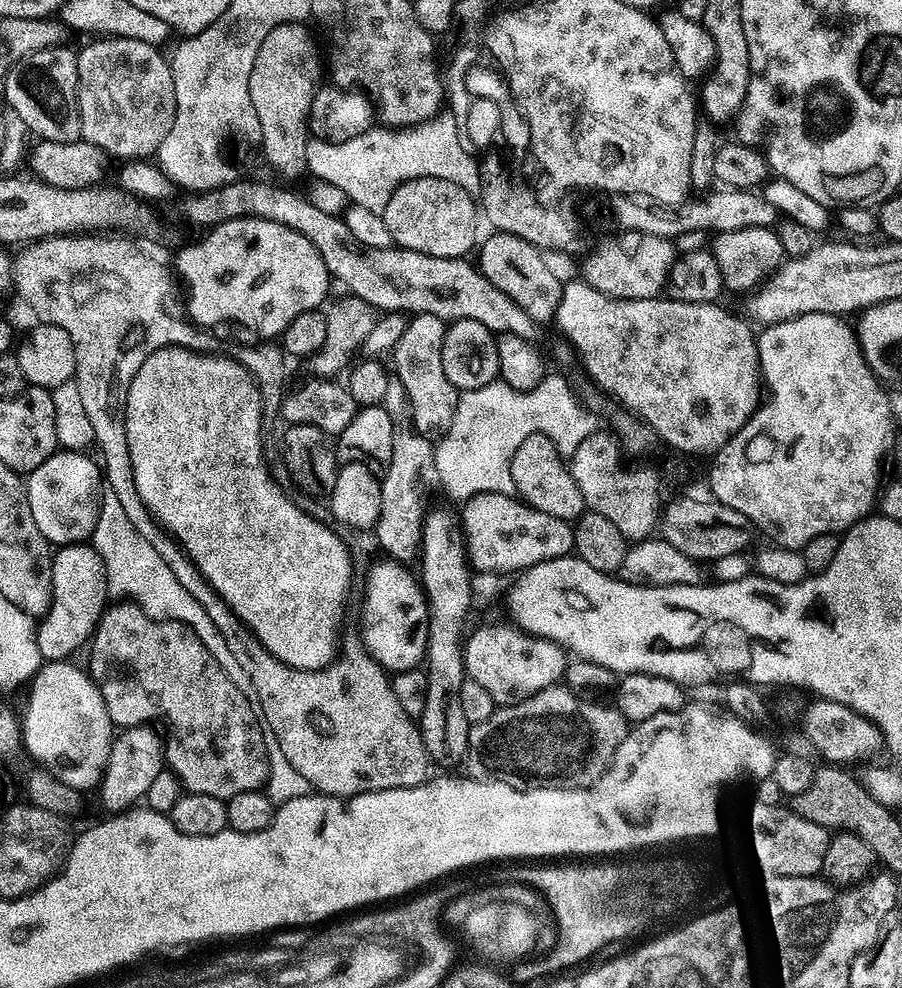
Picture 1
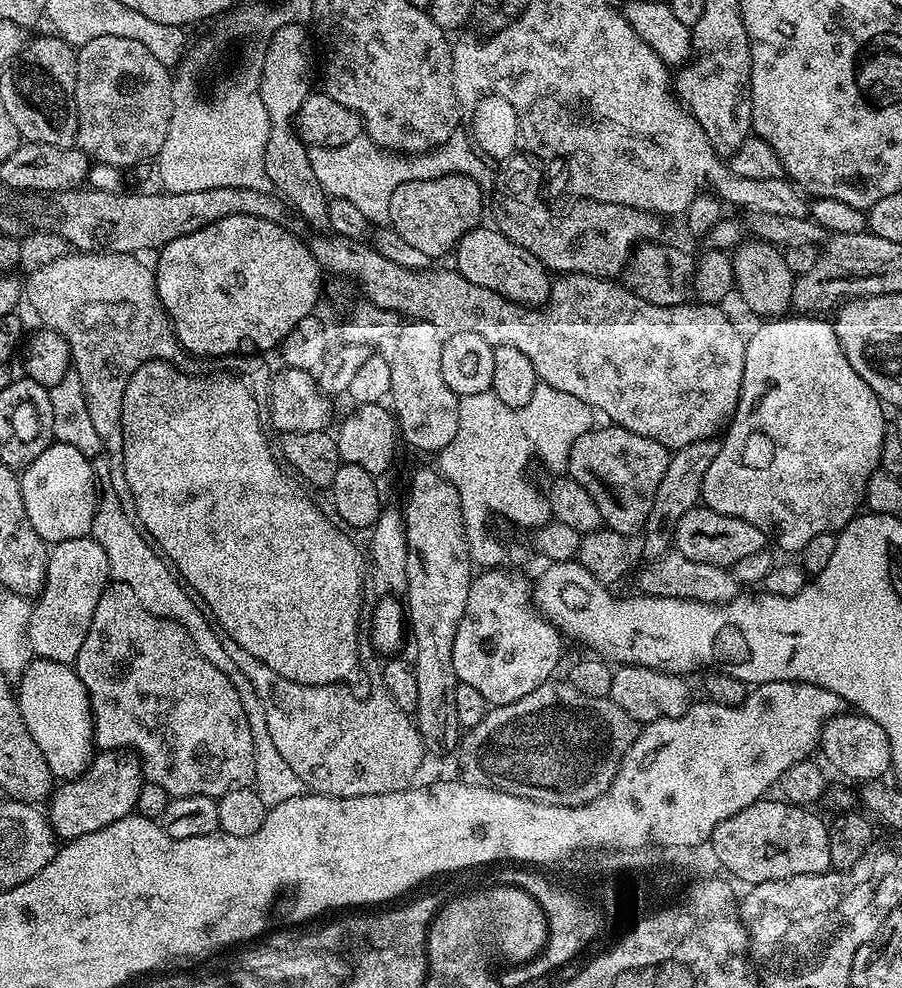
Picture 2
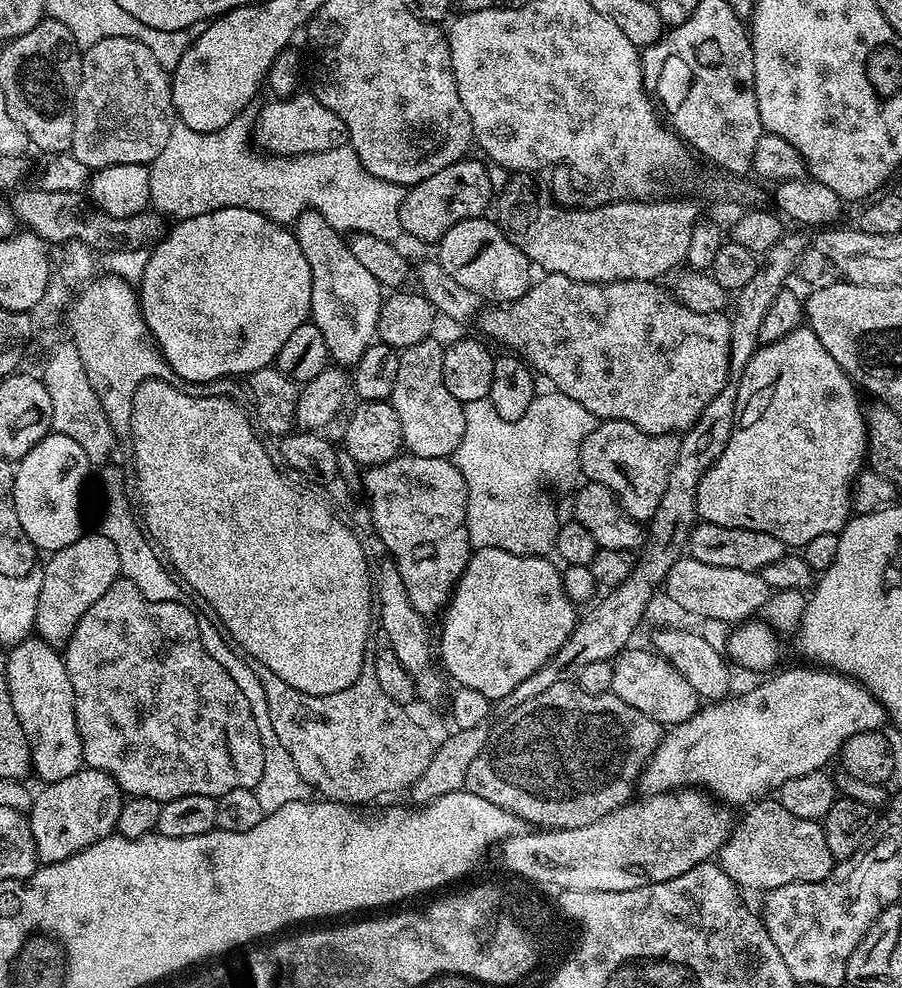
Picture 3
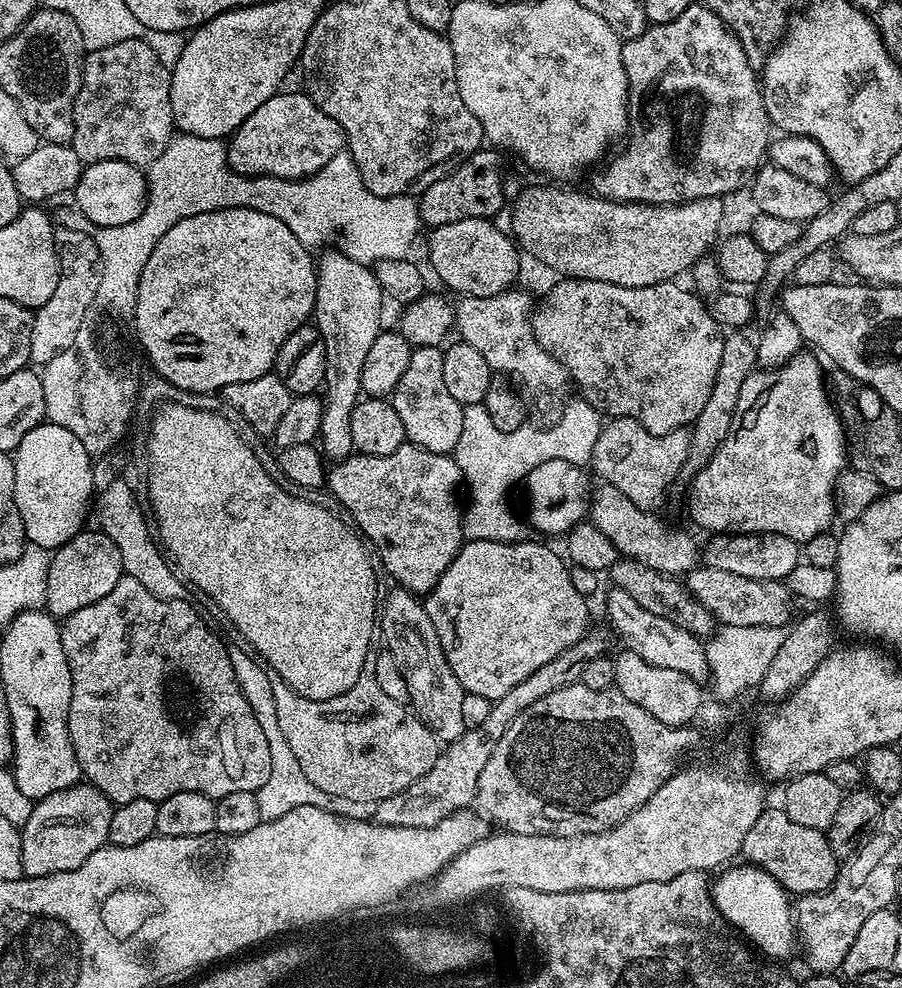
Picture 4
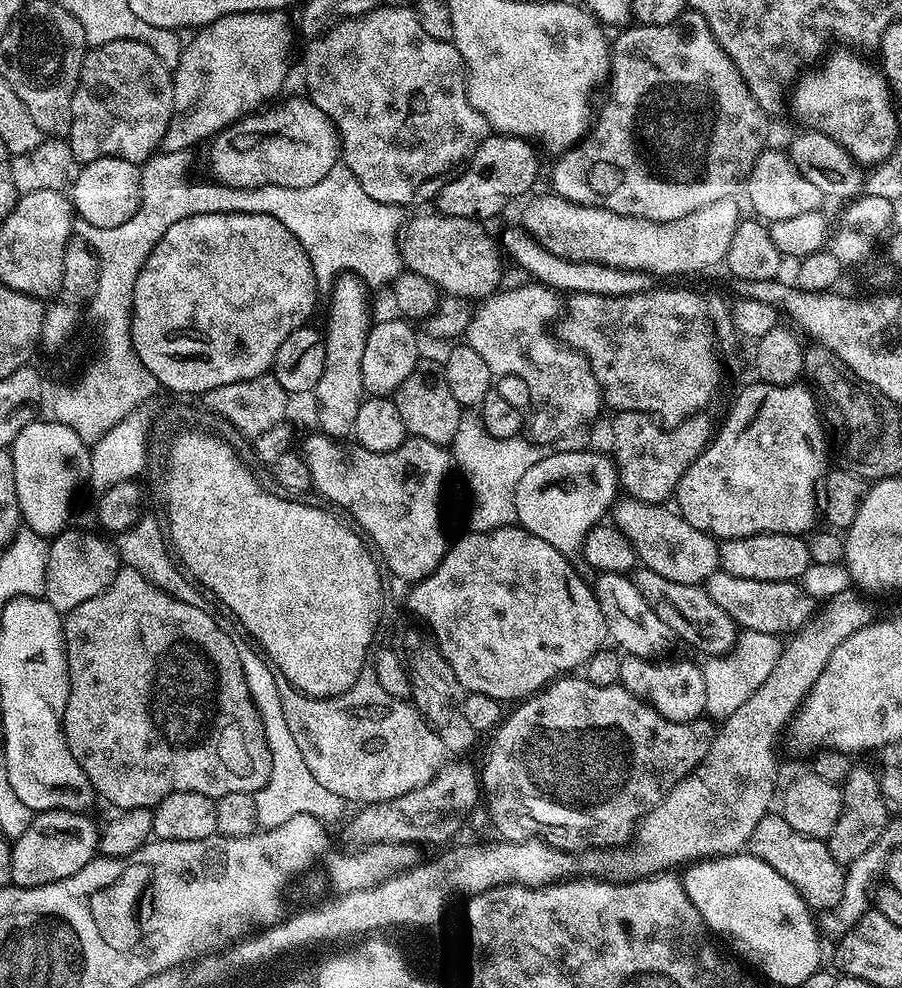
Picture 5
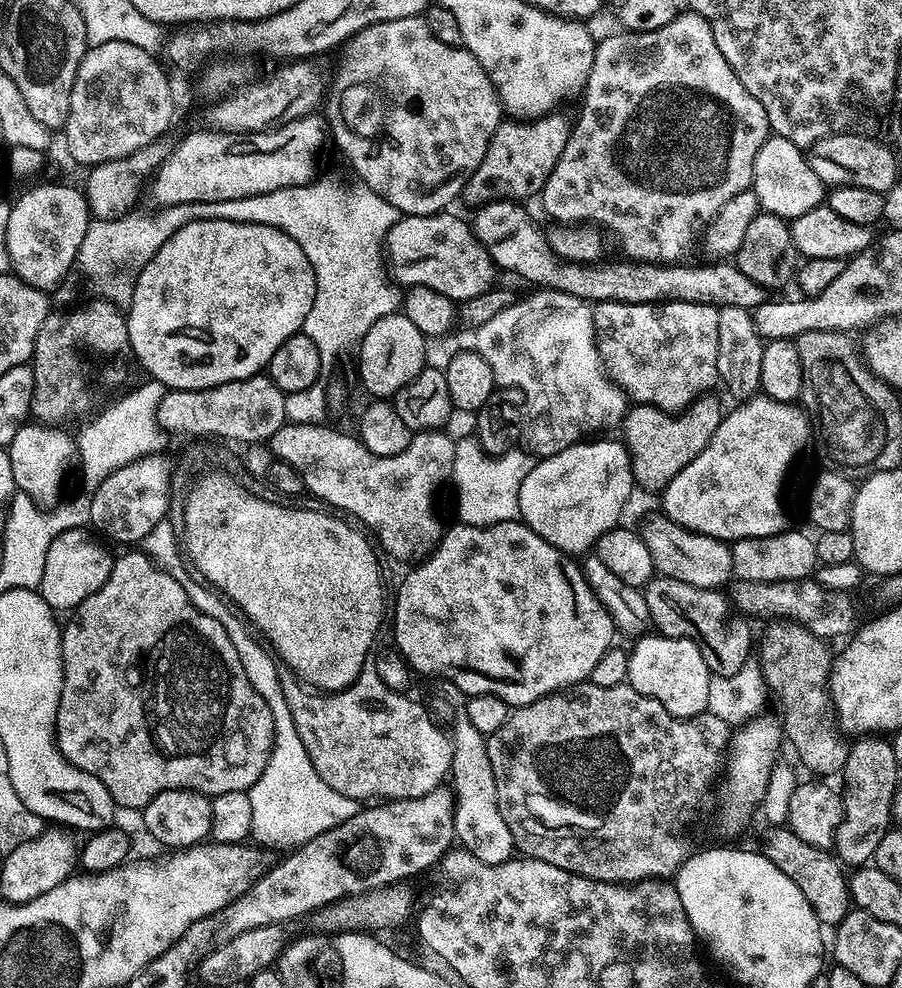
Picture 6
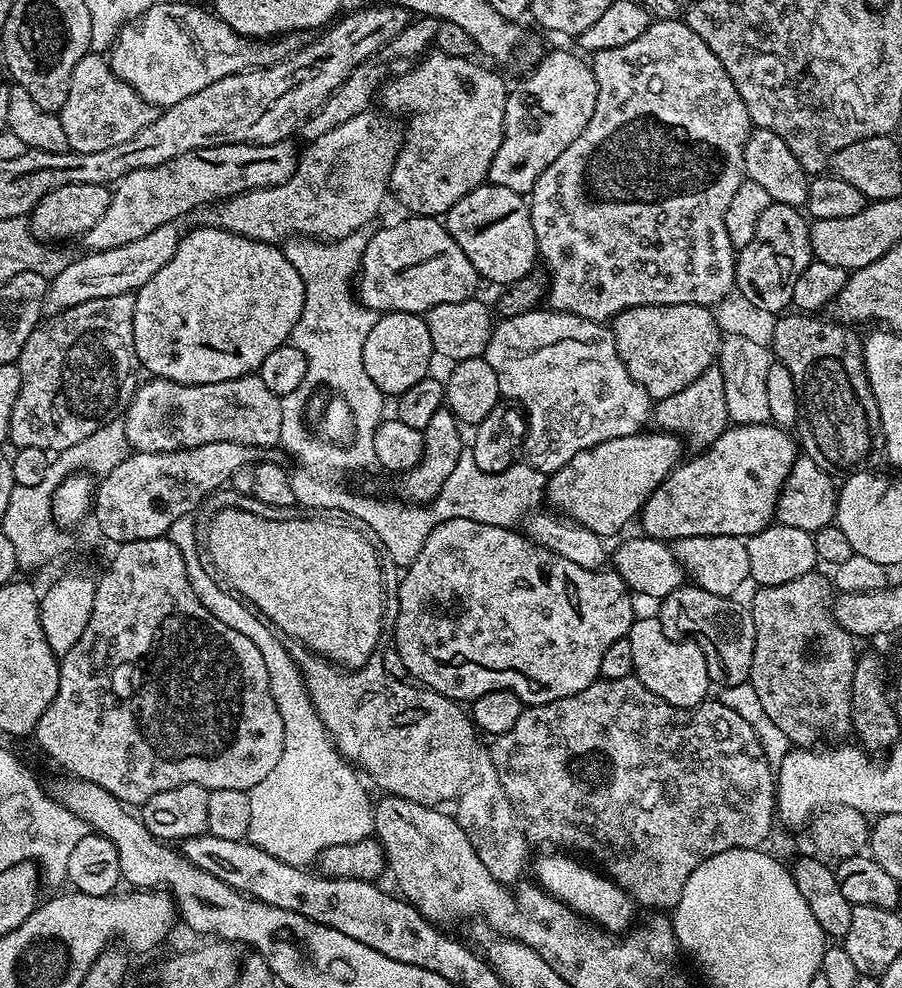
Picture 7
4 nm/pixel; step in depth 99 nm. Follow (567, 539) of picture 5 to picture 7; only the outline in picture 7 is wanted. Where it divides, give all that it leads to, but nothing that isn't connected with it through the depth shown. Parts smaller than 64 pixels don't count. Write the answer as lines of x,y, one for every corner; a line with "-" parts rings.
641,430
633,436
610,438
610,442
602,442
590,450
582,450
566,462
557,472
551,473
546,480
546,500
552,503
553,509
559,510
567,519
592,530
594,534
609,538
620,532
628,524
628,519
635,517
644,507
644,501
666,479
677,464
681,463
680,448
682,441
671,432
659,430

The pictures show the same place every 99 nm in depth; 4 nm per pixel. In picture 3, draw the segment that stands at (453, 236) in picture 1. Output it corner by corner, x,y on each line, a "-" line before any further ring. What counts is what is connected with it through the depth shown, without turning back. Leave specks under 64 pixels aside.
465,158
446,166
446,170
438,170
438,174
430,174
422,182
411,185
405,191
404,201
400,207
399,227
404,228
416,240
432,240
438,242
458,222
475,220
483,217
488,203
493,203
494,189
488,173
489,165
483,159

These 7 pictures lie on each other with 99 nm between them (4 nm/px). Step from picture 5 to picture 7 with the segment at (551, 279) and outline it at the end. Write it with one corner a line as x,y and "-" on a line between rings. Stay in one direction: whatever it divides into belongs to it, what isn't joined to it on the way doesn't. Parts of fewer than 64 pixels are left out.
485,182
470,194
466,194
466,198
454,202
452,209
446,213
446,227
454,242
462,246
466,258
470,258
474,270
485,281
493,280
496,284
502,284
501,286
509,286
537,267
536,235
529,201
521,193
506,190
506,186
494,186

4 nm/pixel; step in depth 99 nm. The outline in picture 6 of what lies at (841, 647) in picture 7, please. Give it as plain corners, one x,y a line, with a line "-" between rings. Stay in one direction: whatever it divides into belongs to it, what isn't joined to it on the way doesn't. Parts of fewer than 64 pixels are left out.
776,618
764,628
764,633
758,636
758,665
767,688
767,695
774,701
776,708
780,711
779,719
782,721
782,732
792,743
796,756
812,772
817,772
817,777
832,778
835,774
843,773
846,766
844,749
850,746
842,731
836,707
832,705
832,690
830,681
832,678
832,665
834,663
834,652
827,648
821,637
813,634
808,628
787,618

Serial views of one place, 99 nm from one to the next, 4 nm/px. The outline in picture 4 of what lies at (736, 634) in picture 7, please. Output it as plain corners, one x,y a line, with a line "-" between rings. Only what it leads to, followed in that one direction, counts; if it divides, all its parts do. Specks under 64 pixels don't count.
627,558
617,559
616,565
610,570
612,576
611,585
615,589
628,592
643,610
648,610
651,614
656,614
664,619
668,619
676,627
688,631
699,638
708,638
717,631
718,621
715,616
702,606
687,590
687,587
679,579
665,576
664,573
654,570
637,560

